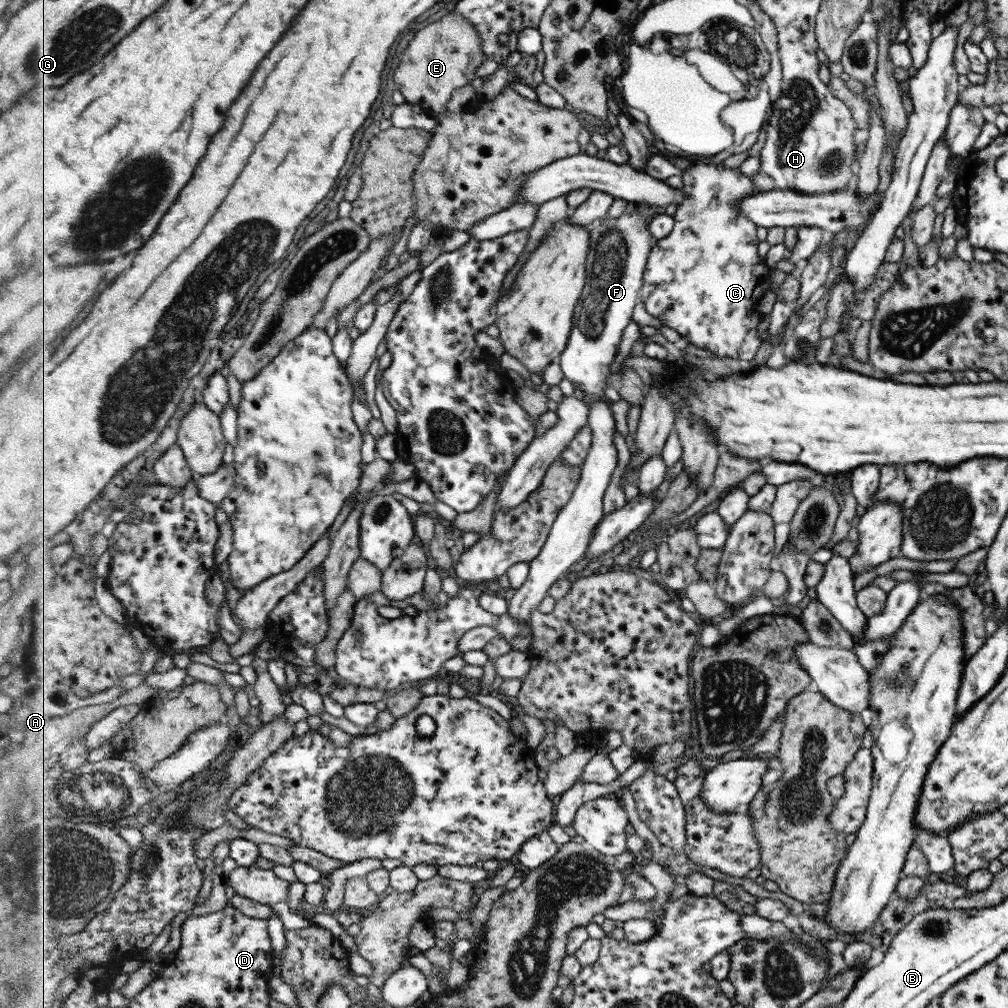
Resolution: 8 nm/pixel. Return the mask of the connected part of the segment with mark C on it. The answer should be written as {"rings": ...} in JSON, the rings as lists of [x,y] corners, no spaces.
{"rings":[[[700,162],[684,170],[682,178],[686,202],[678,207],[672,234],[660,239],[654,246],[642,290],[642,301],[650,314],[660,319],[664,326],[675,329],[685,341],[714,352],[720,360],[734,358],[746,365],[758,358],[765,343],[766,335],[760,334],[760,324],[765,315],[758,310],[758,301],[774,289],[772,270],[758,250],[761,241],[759,226],[740,208],[744,199],[759,192],[758,188],[753,176],[745,176],[739,168],[726,168],[724,163]]]}

